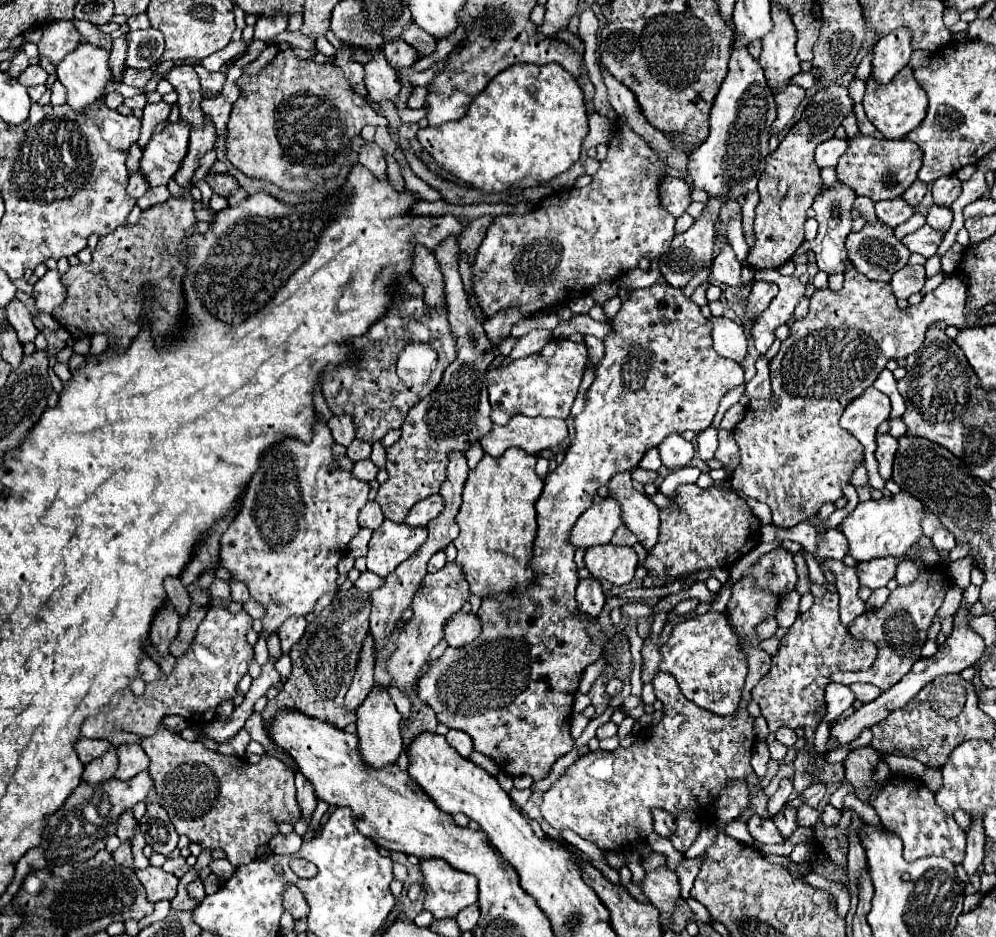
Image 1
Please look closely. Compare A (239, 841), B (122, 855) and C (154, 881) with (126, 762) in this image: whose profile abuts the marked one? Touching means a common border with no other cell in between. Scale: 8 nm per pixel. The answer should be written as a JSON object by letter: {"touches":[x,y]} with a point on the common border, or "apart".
{"A":{"touches":[146,755]},"B":"apart","C":"apart"}

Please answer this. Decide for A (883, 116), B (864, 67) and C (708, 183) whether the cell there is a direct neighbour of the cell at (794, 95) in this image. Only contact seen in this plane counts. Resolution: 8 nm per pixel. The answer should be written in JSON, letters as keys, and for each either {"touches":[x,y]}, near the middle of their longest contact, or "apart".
{"A":"apart","B":"apart","C":{"touches":[776,114]}}

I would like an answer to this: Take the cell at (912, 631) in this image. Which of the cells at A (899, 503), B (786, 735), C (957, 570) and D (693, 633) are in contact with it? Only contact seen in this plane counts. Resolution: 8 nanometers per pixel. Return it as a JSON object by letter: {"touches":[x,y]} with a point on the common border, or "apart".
{"A":{"touches":[911,581]},"B":"apart","C":{"touches":[950,575]},"D":"apart"}

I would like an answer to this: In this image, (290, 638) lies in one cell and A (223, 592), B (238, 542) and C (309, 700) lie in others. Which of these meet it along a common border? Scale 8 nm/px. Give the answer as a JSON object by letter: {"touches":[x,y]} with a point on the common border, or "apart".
{"A":"apart","B":{"touches":[287,617]},"C":{"touches":[299,639]}}

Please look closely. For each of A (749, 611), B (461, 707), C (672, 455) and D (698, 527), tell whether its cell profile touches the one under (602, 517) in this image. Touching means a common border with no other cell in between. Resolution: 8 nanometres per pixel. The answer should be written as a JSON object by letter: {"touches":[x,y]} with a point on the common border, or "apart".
{"A":"apart","B":{"touches":[574,526]},"C":"apart","D":"apart"}

